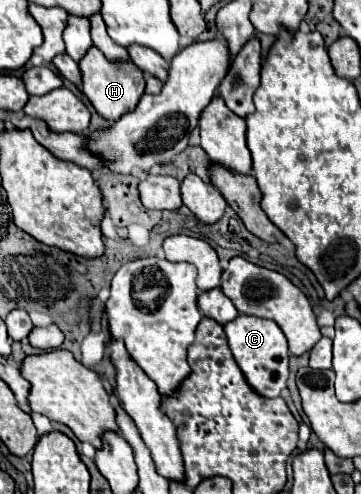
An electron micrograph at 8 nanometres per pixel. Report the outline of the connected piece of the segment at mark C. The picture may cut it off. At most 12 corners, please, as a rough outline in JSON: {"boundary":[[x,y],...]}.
{"boundary":[[239,314],[225,324],[233,358],[261,396],[289,378],[281,326]]}

